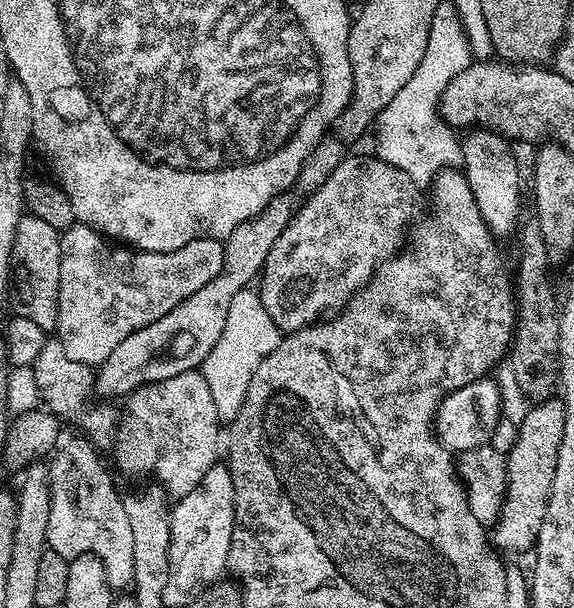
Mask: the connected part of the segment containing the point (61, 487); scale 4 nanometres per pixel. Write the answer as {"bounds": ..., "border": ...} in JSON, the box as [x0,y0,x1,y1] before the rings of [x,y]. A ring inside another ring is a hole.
{"bounds":[47,439,133,592],"border":[[[71,439],[65,443],[54,452],[49,463],[51,508],[47,546],[69,561],[85,553],[101,557],[107,567],[112,592],[122,592],[133,584],[133,529],[125,514],[123,495],[115,488],[93,444],[83,439]]]}

